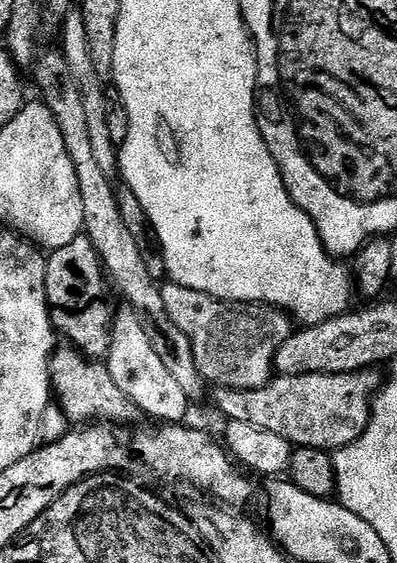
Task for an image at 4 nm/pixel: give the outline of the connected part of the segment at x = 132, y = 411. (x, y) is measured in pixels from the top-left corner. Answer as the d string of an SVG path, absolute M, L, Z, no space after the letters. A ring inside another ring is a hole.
M64 344L61 347L48 366L48 374L52 377L53 387L51 386L51 389L54 394L54 389L56 389L56 394L60 397L58 399L59 408L69 423L84 424L89 420L99 420L104 424L117 424L116 422L132 422L135 418L141 417L140 409L128 399L126 392L122 392L122 388L118 388L118 384L114 384L114 376L110 376L107 365L103 361L87 358L85 354L80 353L73 346Z

